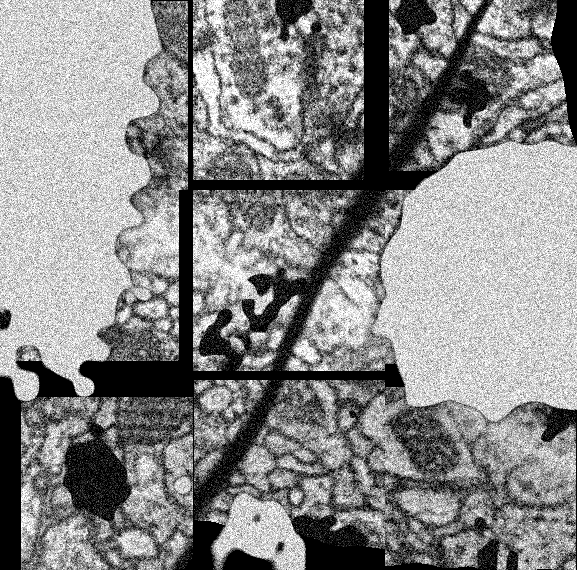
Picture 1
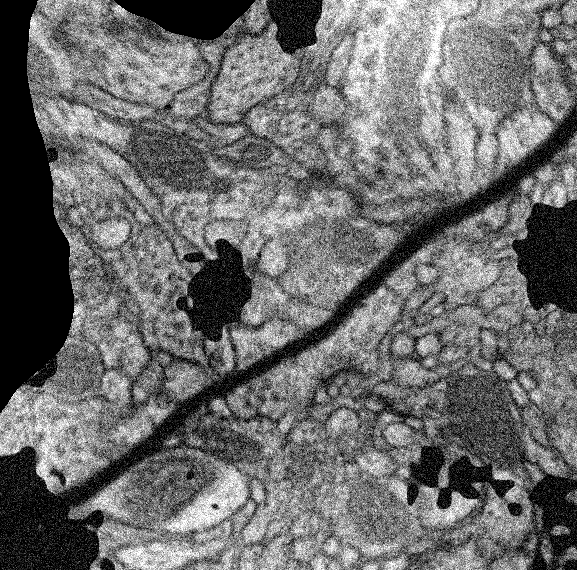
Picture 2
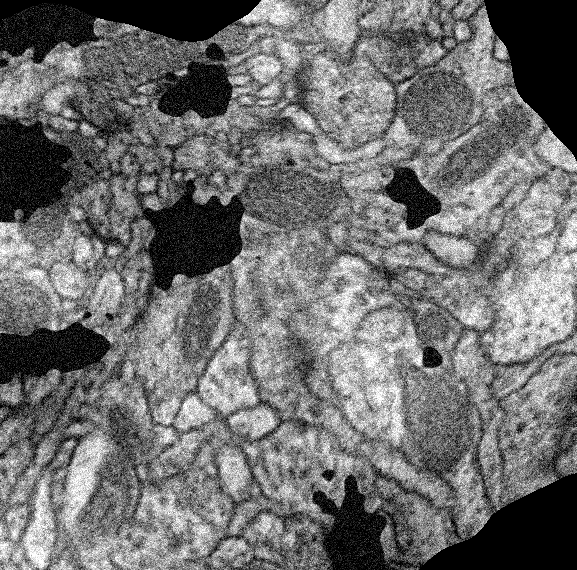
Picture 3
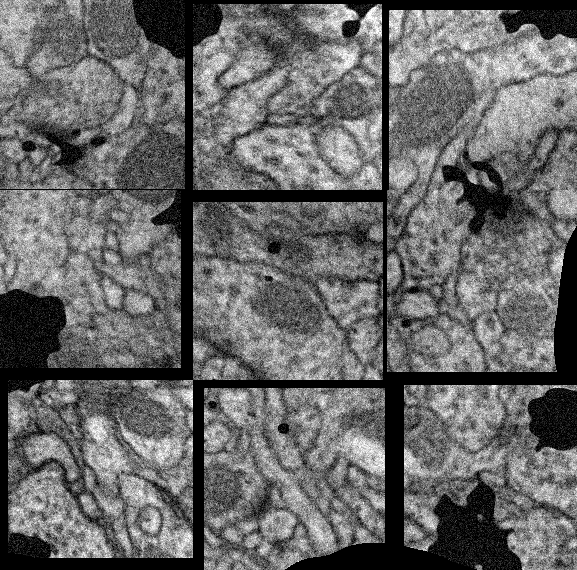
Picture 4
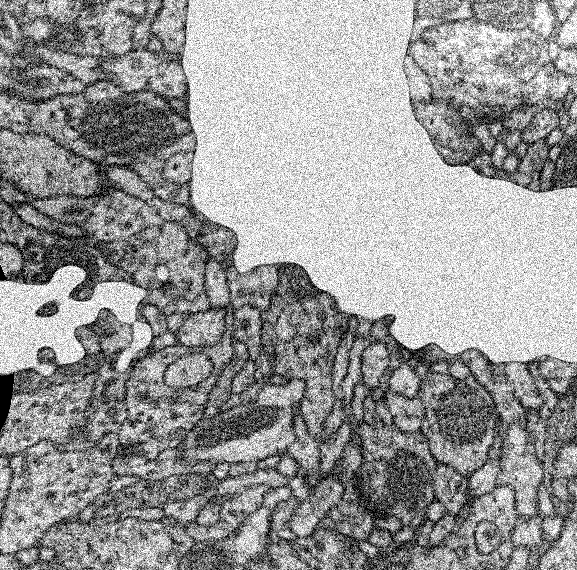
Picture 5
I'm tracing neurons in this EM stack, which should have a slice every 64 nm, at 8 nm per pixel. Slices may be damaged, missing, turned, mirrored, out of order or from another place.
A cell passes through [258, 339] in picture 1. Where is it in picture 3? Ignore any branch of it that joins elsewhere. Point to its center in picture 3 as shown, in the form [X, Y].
[131, 276]

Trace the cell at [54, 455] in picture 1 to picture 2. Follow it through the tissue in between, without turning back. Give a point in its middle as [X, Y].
[571, 438]

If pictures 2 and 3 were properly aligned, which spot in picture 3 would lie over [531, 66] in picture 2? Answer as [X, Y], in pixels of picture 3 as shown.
[427, 67]

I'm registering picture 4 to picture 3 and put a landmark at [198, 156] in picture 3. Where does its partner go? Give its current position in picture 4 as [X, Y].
[89, 228]

